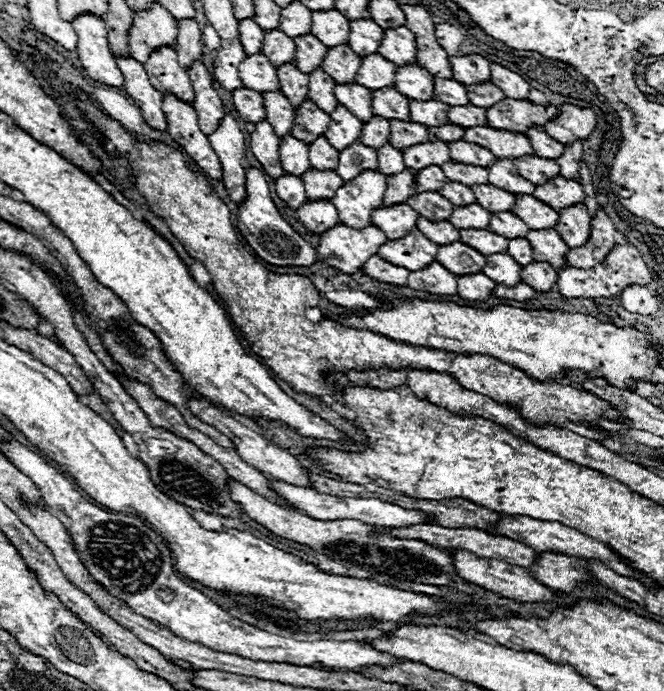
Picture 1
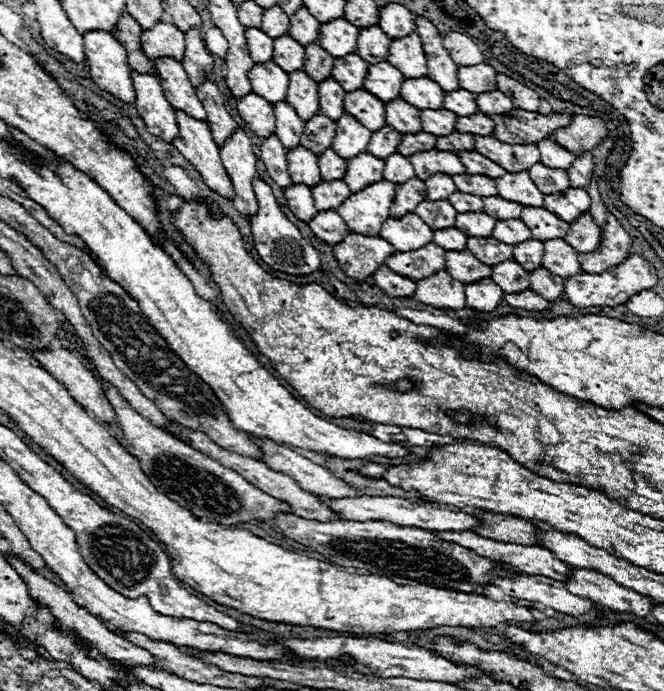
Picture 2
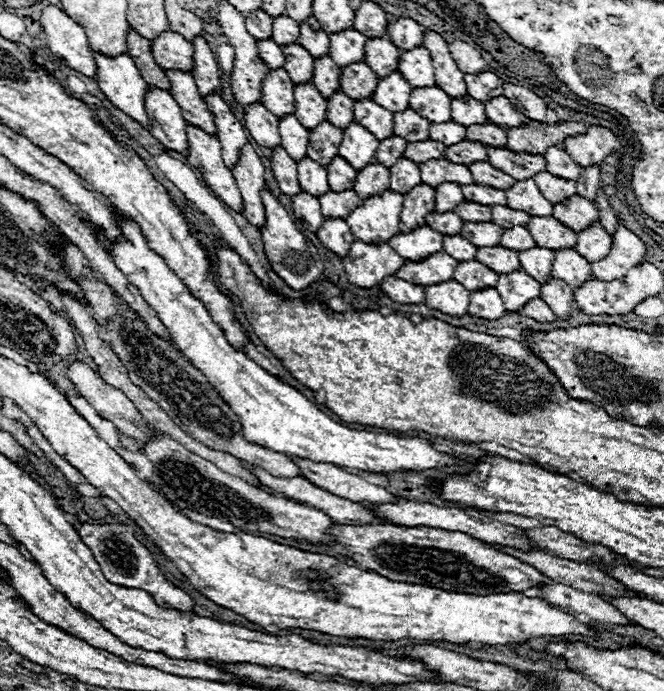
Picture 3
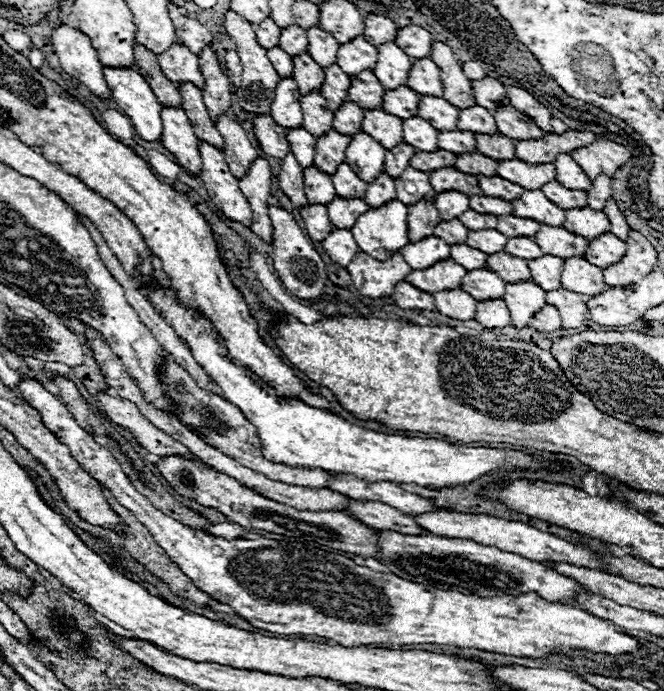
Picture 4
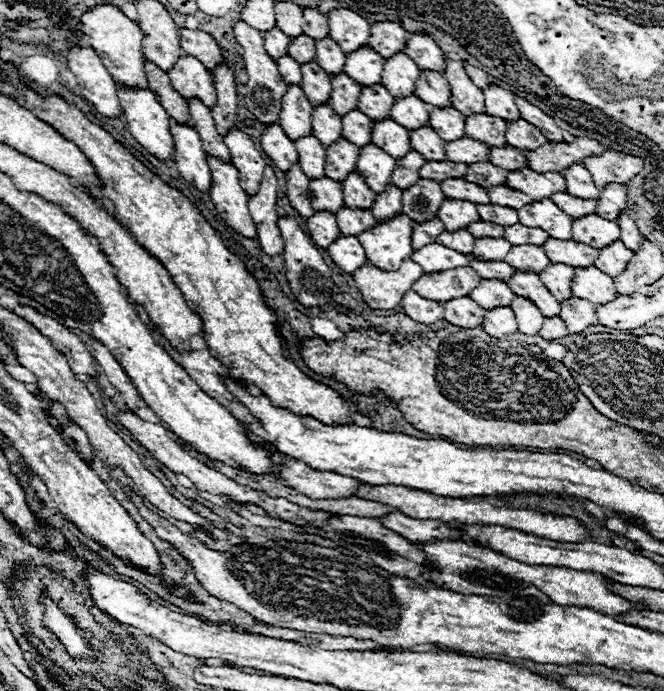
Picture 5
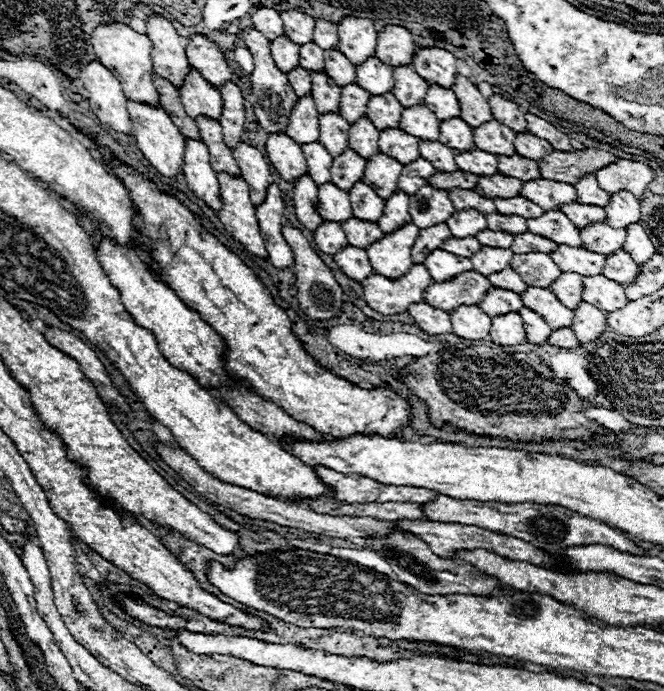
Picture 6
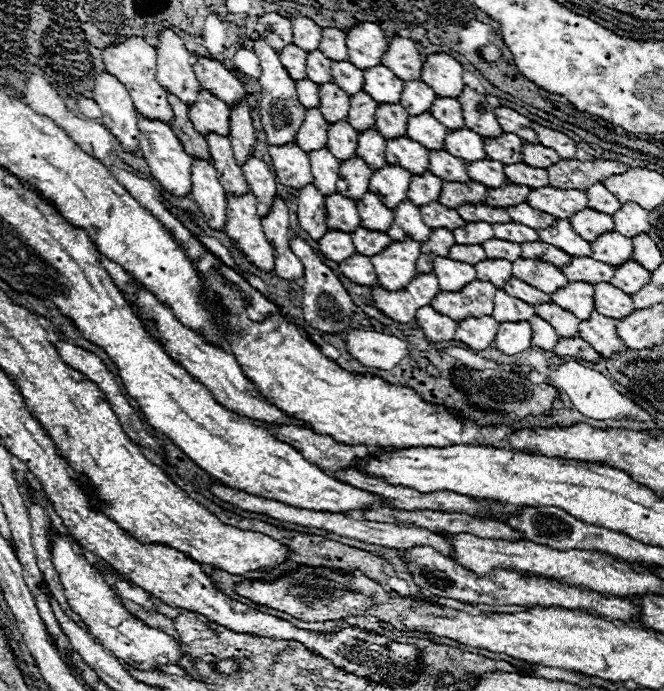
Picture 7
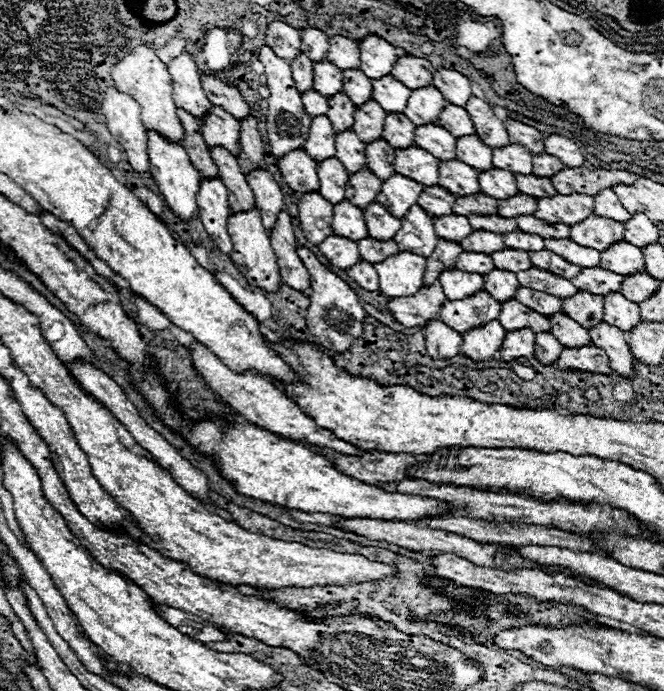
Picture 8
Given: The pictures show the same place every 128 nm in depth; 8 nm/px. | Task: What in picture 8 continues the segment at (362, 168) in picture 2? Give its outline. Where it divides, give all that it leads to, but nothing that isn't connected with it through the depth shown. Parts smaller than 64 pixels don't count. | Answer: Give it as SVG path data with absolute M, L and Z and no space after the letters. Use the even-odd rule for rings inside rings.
M414 204L414 206L408 210L406 218L400 218L400 222L402 222L402 228L400 228L398 234L394 236L394 240L402 240L402 236L406 238L408 234L420 238L420 246L410 244L410 246L406 246L406 248L408 248L410 252L418 252L420 256L428 258L428 256L434 252L434 246L436 246L436 240L438 240L438 236L436 236L436 232L434 232L432 218L430 218L418 204Z

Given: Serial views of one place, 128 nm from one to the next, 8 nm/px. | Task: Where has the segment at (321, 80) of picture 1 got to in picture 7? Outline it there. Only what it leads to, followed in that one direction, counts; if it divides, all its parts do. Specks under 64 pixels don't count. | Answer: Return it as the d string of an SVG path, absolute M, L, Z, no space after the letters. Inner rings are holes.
M374 128L364 130L358 136L356 156L362 158L374 170L382 168L384 162L386 162L384 160L384 144L386 144L386 140L384 140L384 136L378 130L374 130Z

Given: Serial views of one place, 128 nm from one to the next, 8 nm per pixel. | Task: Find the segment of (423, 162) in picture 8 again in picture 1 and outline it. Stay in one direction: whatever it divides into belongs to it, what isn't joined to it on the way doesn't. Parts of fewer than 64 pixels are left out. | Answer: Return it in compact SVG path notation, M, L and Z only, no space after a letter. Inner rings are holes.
M356 82L352 84L336 84L334 96L338 104L344 104L356 118L362 122L370 120L372 116L372 92Z

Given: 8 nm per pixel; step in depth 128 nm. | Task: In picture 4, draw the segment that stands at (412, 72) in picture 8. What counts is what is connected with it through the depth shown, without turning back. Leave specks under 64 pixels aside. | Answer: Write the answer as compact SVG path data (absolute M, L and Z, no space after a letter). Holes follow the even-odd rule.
M366 14L364 16L364 38L372 46L394 42L396 28L398 26L390 18L386 18L382 14Z

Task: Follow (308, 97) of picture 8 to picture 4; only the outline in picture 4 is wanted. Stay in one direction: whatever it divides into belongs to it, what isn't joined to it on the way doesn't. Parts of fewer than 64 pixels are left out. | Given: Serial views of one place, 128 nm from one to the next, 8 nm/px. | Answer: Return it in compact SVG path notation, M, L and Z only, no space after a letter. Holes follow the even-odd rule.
M278 46L276 48L268 48L268 60L272 62L272 66L276 68L276 72L280 76L292 76L292 70L294 70L294 64L292 64L292 56L286 54L284 50L280 50Z

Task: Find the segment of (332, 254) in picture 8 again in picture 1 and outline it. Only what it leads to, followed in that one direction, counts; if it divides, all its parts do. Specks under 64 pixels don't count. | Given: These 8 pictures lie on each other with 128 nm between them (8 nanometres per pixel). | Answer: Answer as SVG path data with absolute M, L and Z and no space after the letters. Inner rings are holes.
M282 174L280 178L274 180L274 186L276 186L276 194L294 210L300 204L304 204L304 200L308 198L306 190L304 190L304 184L302 184L302 180L298 176Z

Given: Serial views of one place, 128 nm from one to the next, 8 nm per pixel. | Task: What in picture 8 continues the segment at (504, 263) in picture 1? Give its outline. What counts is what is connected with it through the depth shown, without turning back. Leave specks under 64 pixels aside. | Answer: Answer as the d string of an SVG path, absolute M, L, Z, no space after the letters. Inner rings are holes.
M538 332L536 334L536 358L542 364L554 364L556 356L560 356L562 344L550 334L550 332Z

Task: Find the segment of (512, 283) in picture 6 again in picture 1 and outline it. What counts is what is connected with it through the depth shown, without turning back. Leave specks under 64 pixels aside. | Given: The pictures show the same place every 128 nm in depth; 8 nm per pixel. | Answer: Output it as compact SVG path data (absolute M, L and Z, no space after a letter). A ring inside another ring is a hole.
M418 216L416 228L420 228L420 232L424 232L424 236L428 236L428 240L436 244L450 244L450 242L460 240L458 230L448 220L432 222L432 220L426 220L424 216Z

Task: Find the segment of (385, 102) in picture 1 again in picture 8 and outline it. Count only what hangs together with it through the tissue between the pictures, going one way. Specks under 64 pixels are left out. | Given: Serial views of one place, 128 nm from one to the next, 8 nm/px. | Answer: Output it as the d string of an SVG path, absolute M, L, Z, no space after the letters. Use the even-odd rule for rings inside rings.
M444 160L438 166L438 184L450 190L452 194L474 194L480 192L478 186L478 170L460 162L460 160Z

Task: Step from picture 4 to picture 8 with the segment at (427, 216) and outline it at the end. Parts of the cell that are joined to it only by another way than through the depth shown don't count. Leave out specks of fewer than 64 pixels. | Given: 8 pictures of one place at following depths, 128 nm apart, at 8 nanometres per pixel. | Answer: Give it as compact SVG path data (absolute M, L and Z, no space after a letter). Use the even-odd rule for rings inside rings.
M440 238L434 252L426 258L426 270L424 270L424 284L432 284L438 274L446 268L454 268L456 256L462 252L460 244L454 240Z

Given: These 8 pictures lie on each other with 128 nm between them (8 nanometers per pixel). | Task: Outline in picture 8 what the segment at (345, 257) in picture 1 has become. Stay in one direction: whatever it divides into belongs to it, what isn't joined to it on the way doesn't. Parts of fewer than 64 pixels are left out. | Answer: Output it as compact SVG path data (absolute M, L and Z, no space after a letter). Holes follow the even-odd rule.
M436 280L436 284L422 286L412 296L390 300L388 310L396 322L400 322L406 328L414 328L414 326L424 326L428 320L438 318L444 300L446 296L442 292L440 282Z

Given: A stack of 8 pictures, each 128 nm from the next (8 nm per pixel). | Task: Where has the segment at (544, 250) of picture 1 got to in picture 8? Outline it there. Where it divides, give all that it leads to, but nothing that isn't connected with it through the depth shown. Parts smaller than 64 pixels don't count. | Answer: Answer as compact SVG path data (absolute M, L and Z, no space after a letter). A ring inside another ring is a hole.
M608 292L604 296L604 322L622 328L622 332L632 330L640 322L640 310L636 302L630 302L620 292Z

